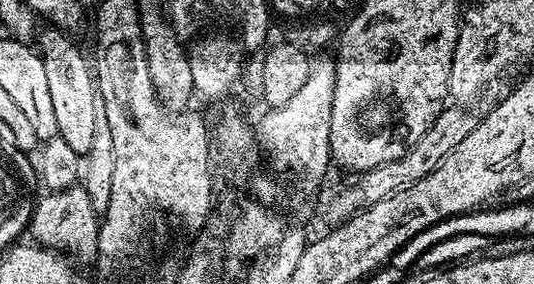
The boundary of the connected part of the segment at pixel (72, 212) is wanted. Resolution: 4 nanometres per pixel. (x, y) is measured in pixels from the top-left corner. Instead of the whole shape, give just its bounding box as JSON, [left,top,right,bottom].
[29,184,101,263]

